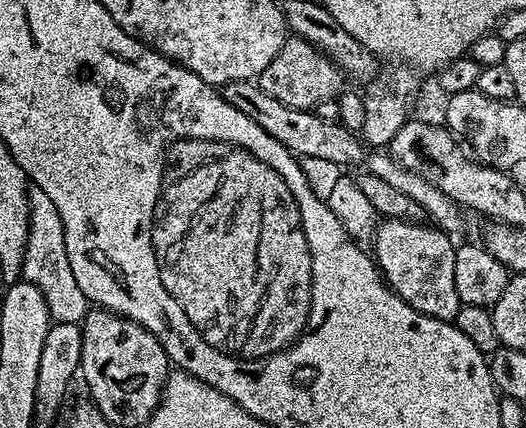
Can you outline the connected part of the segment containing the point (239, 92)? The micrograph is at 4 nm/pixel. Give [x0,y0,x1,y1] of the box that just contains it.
[221,80,368,166]

